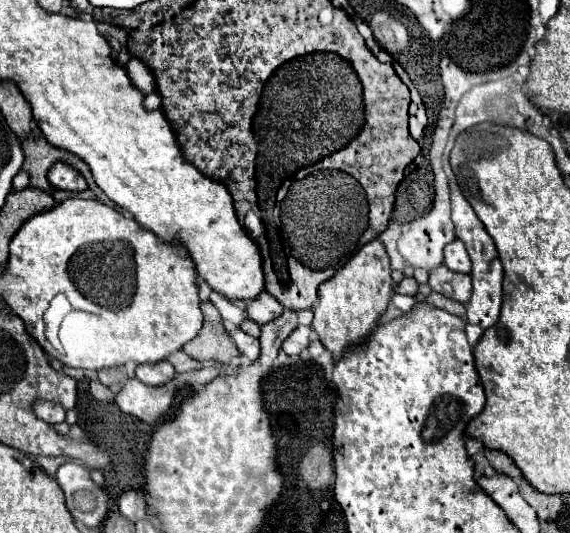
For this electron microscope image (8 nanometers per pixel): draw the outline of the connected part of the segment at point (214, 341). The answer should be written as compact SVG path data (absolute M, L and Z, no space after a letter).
M200 303L202 313L204 313L204 325L200 329L200 333L188 341L182 351L186 355L190 355L196 361L218 361L224 365L238 365L240 363L240 353L236 349L236 345L230 341L220 313L216 311L216 307L212 303Z

